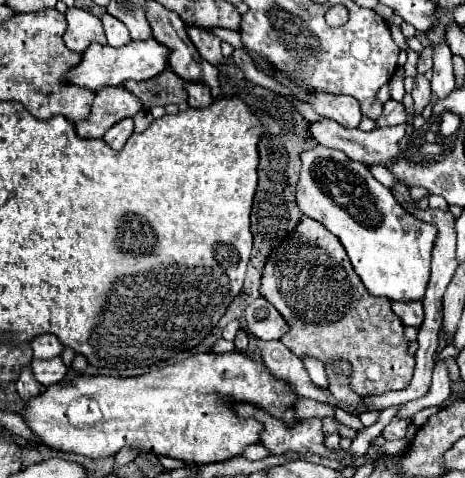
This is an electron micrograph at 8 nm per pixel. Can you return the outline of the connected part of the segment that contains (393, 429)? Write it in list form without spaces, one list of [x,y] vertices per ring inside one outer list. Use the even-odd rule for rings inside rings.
[[[393,419],[385,429],[383,429],[383,437],[385,439],[403,439],[405,437],[405,431],[407,431],[407,421],[403,419]]]

